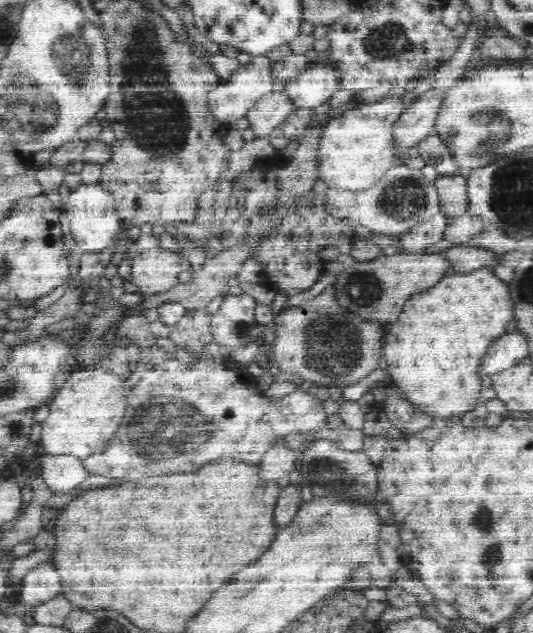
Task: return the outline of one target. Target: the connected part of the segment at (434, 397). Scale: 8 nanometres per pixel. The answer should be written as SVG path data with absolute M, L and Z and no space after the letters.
M482 268L470 273L448 275L424 293L412 295L402 309L402 315L390 323L386 331L384 359L388 361L388 382L386 386L398 390L398 397L410 404L414 413L430 418L440 424L450 417L458 417L472 411L479 403L482 391L482 357L490 343L506 331L508 321L514 315L514 303L508 295L506 285L490 273L492 269Z

